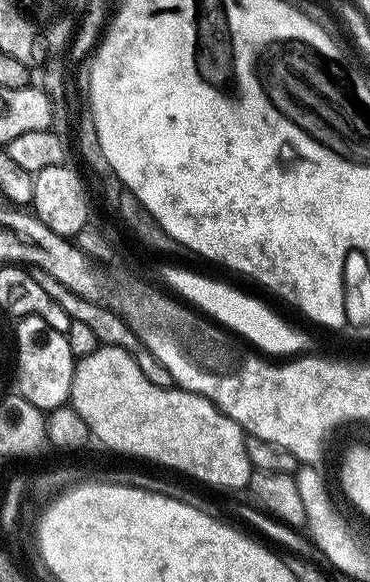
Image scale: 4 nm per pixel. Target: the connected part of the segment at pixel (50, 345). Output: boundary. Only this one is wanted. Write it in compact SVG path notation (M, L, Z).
M23 316L17 324L17 388L31 406L48 414L69 404L75 358L64 332L55 330L38 316Z

